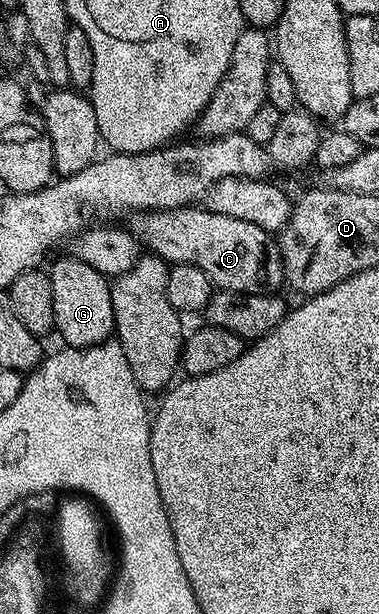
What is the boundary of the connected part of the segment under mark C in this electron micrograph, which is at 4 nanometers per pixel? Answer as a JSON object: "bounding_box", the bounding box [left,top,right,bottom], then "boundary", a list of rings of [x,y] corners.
{"bounding_box":[128,205,285,295],"boundary":[[[201,205],[166,211],[138,211],[130,214],[128,219],[128,231],[146,252],[157,255],[170,265],[186,263],[203,269],[214,288],[240,295],[259,295],[276,292],[277,286],[285,283],[285,262],[281,259],[278,240],[270,232],[259,229],[259,225],[251,225],[251,221],[239,221],[239,217],[227,217],[227,213],[215,213]]]}

